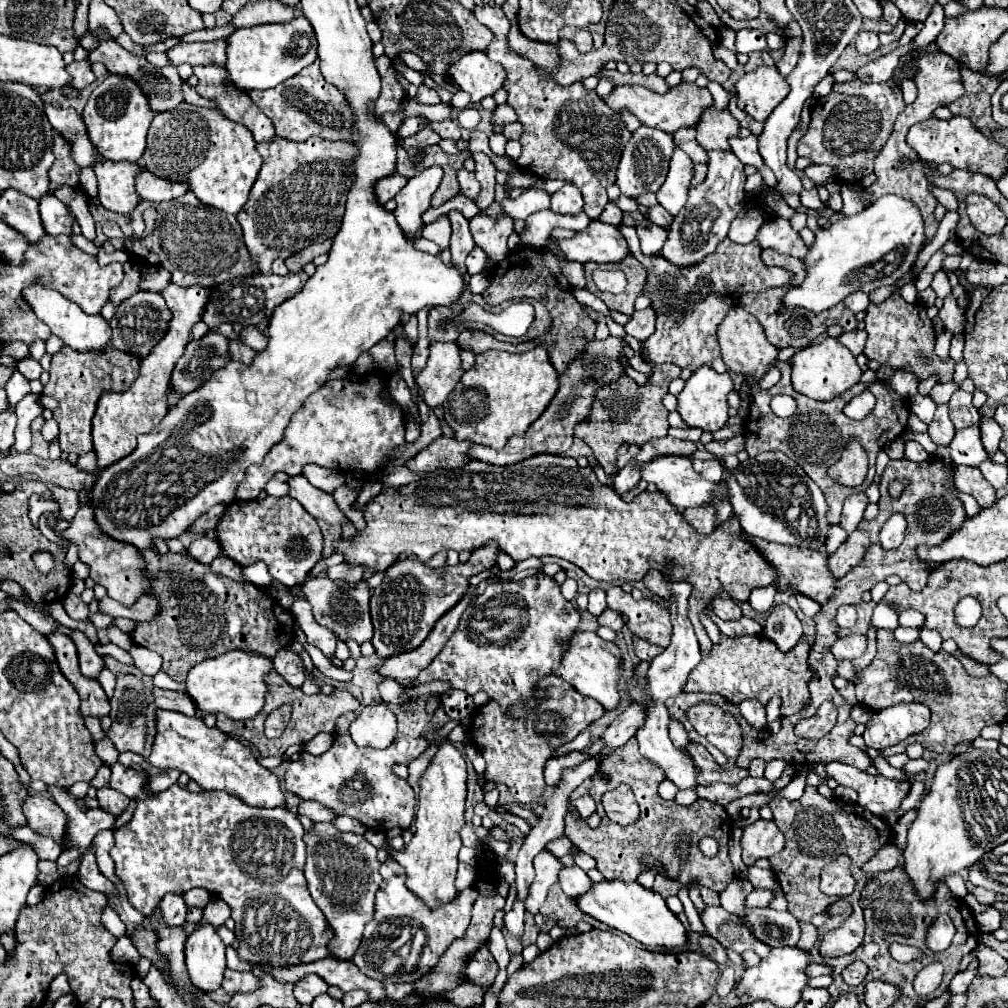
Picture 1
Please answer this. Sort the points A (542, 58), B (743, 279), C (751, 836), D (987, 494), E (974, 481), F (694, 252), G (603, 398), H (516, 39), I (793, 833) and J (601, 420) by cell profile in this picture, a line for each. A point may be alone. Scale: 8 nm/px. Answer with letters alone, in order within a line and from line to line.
A H
B
C
D E
F
G J
I

